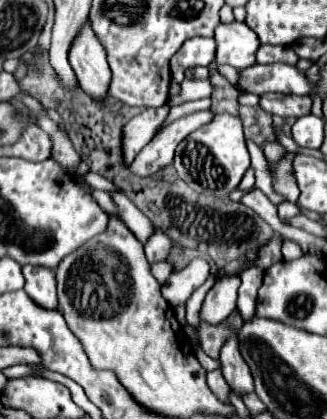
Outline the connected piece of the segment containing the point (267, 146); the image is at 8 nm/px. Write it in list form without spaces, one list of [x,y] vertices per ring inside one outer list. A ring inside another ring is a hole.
[[[264,141],[262,143],[262,151],[264,151],[264,157],[266,157],[268,165],[270,165],[270,171],[274,171],[274,163],[284,159],[286,153],[288,153],[278,141]]]

